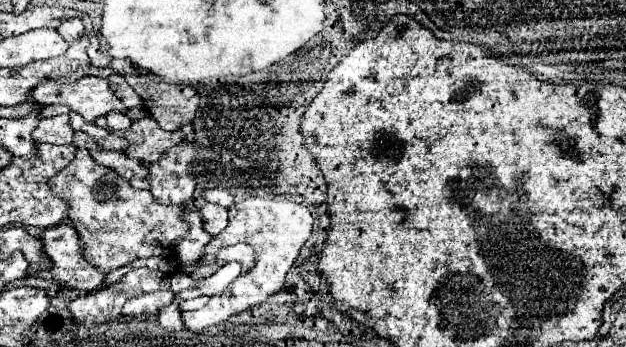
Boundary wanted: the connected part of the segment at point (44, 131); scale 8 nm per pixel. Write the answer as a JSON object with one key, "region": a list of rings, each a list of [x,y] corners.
{"region":[[[56,115],[50,119],[42,119],[34,129],[32,139],[38,143],[72,143],[74,129],[68,123],[68,115]]]}

